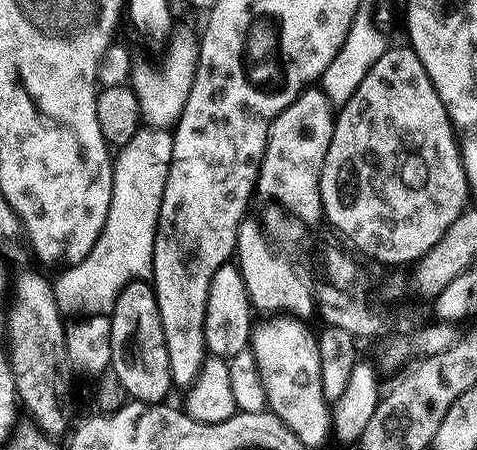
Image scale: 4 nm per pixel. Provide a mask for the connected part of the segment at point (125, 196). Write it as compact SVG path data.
M113 187L109 213L105 225L89 253L79 263L70 264L59 276L54 276L55 300L64 316L86 317L88 315L106 315L114 309L114 303L122 291L132 286L134 279L152 278L154 269L153 245L157 233L159 216L155 213L155 187Z

